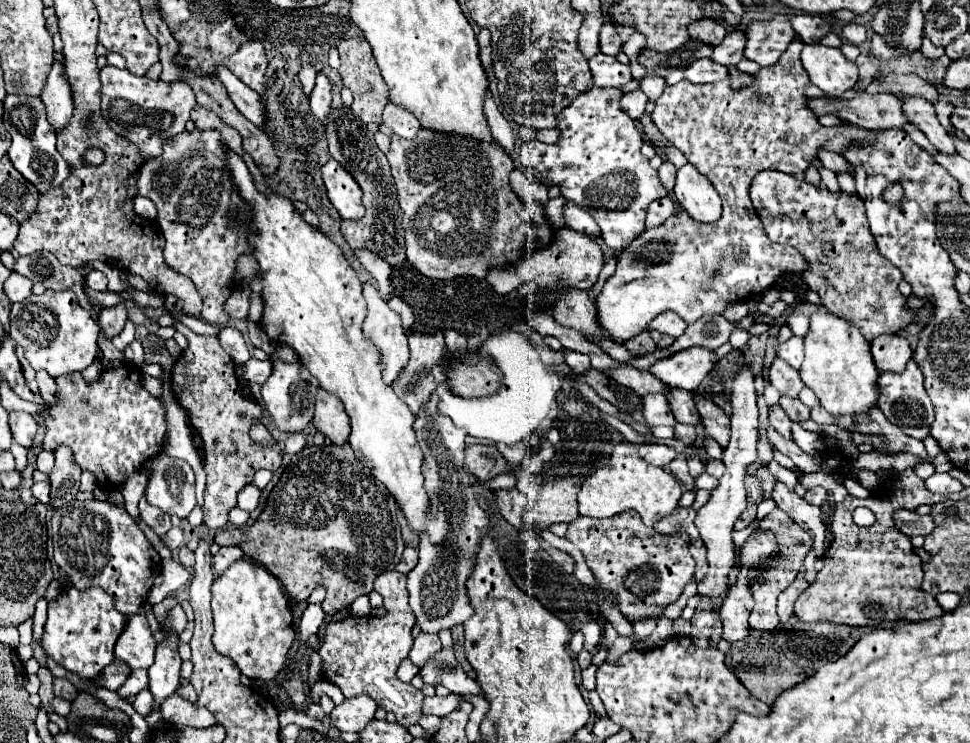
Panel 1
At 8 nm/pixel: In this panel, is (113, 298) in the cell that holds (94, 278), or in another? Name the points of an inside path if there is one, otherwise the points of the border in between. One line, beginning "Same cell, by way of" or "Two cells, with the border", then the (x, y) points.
Two cells, with the border (84, 283), (88, 285), (88, 287), (91, 287), (96, 291), (104, 292), (107, 290)

